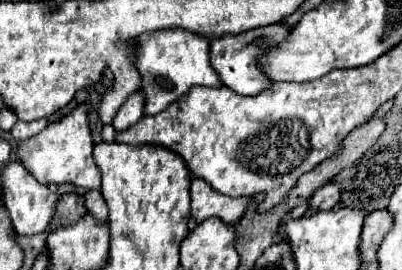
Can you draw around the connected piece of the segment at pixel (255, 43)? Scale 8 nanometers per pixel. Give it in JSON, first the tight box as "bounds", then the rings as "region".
{"bounds":[211,24,291,94],"region":[[[271,24],[271,26],[263,26],[263,28],[255,28],[255,30],[247,30],[241,34],[223,34],[223,38],[211,38],[211,66],[215,66],[219,70],[219,80],[223,86],[235,90],[237,94],[259,94],[261,90],[265,90],[267,86],[271,86],[273,82],[265,78],[265,74],[255,66],[255,56],[267,52],[271,46],[275,46],[277,42],[281,42],[291,28],[281,26],[281,24]]]}

